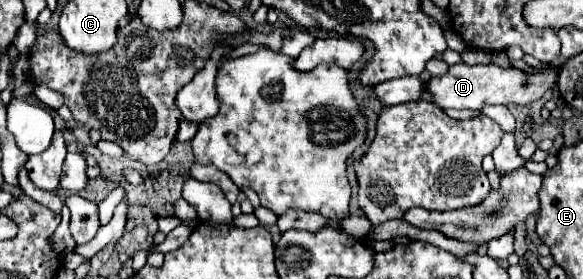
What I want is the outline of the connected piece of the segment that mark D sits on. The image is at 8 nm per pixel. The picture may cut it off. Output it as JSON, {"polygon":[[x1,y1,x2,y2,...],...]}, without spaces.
{"polygon":[[455,64,449,68,447,74,429,78,427,90,433,94,435,104,441,108,457,108,457,110,481,110,487,104,517,104,517,106,529,106,531,102,543,98,543,94,551,88,555,88,559,76,557,66,549,66,547,70,539,72,523,72,517,68,501,68,497,64,485,64,485,66,467,66,467,64]]}

